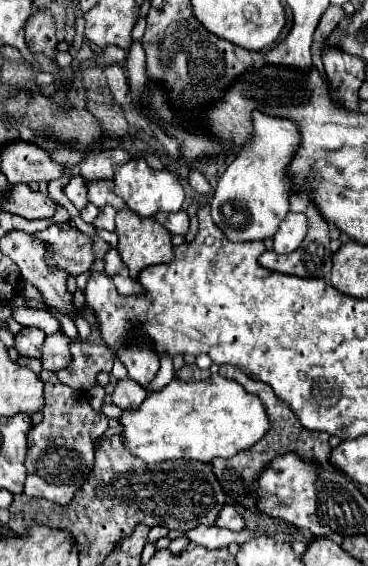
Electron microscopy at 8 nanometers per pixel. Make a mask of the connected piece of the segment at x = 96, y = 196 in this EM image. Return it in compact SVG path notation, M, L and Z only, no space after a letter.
M111 180L89 182L89 186L87 186L87 198L97 208L103 208L103 206L111 204L115 210L121 210L125 206L125 202L121 202L121 198L117 198L117 194L113 192L113 182Z

